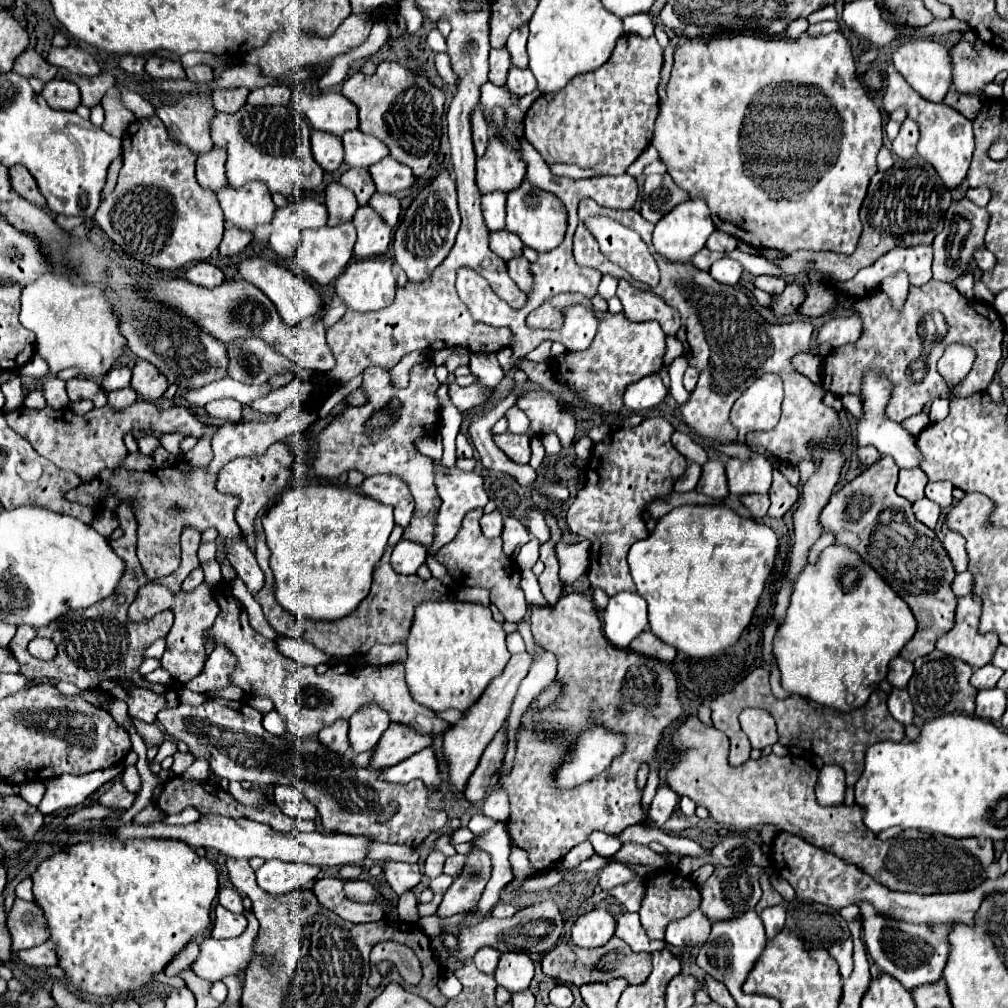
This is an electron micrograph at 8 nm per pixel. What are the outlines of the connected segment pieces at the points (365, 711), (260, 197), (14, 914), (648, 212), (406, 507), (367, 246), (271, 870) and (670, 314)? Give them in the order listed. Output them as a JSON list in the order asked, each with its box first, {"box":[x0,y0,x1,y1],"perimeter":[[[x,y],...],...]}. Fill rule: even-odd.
[{"box":[350,706,390,754],"perimeter":[[[366,706],[352,714],[350,718],[350,746],[356,754],[368,752],[376,746],[384,730],[388,728],[390,718],[378,706]]]},{"box":[218,182,276,232],"perimeter":[[[248,182],[242,188],[228,186],[218,192],[218,202],[224,210],[226,222],[248,232],[254,232],[256,226],[270,222],[276,212],[270,192],[262,182]]]},{"box":[8,898,48,950],"perimeter":[[[16,898],[12,910],[8,912],[8,930],[12,938],[12,950],[32,948],[44,944],[48,940],[48,932],[44,930],[44,916],[34,902],[26,902]]]},{"box":[640,174,688,224],"perimeter":[[[650,174],[650,176],[646,176],[646,182],[644,182],[640,212],[648,222],[656,224],[674,206],[678,206],[680,202],[686,202],[686,200],[688,200],[688,194],[682,188],[678,188],[668,174],[664,174],[664,176]]]},{"box":[360,474,414,528],"perimeter":[[[376,474],[376,476],[368,476],[360,488],[366,496],[376,498],[378,502],[392,504],[396,524],[400,524],[402,528],[408,526],[410,514],[414,510],[414,500],[402,478],[390,474]]]},{"box":[354,206,392,258],"perimeter":[[[360,206],[354,214],[354,226],[358,232],[358,240],[354,244],[354,258],[376,258],[388,252],[392,240],[392,228],[386,226],[370,206]]]},{"box":[256,860,320,894],"perimeter":[[[266,860],[260,870],[256,870],[256,880],[268,894],[288,894],[302,886],[310,886],[320,874],[320,866],[308,866],[298,862]]]},{"box":[616,280,680,334],"perimeter":[[[628,280],[618,282],[616,296],[624,306],[624,314],[632,322],[656,320],[666,334],[676,334],[680,328],[680,314],[670,308],[660,296],[650,290],[636,290]]]}]

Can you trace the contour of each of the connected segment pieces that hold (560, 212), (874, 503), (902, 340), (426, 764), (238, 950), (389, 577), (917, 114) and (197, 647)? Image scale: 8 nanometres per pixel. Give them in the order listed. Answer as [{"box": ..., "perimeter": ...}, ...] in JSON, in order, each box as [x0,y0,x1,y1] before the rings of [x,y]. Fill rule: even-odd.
[{"box":[506,180,568,252],"perimeter":[[[524,180],[520,188],[516,188],[508,194],[506,212],[508,212],[506,230],[518,234],[522,238],[522,242],[528,248],[534,248],[536,252],[554,250],[564,240],[564,234],[568,230],[568,214],[564,210],[564,204],[560,202],[560,198],[548,194],[546,190],[538,190],[538,188],[532,190],[532,184],[528,180]]]},{"box":[820,456,958,662],"perimeter":[[[888,456],[880,458],[842,490],[832,494],[828,506],[820,512],[820,526],[834,534],[836,544],[854,550],[910,606],[918,620],[918,632],[912,642],[902,648],[900,656],[914,662],[918,656],[930,654],[936,640],[954,626],[958,598],[952,592],[952,582],[956,570],[938,536],[918,522],[910,502],[896,494],[896,482],[898,466]]]},{"box":[822,280,1004,422],"perimeter":[[[930,280],[924,286],[910,286],[908,300],[902,312],[896,312],[890,298],[884,292],[876,292],[854,302],[854,312],[862,320],[862,336],[854,344],[834,348],[824,358],[822,388],[842,396],[858,394],[862,376],[876,372],[892,382],[892,398],[886,408],[886,416],[894,422],[902,422],[914,414],[920,414],[928,402],[936,398],[958,396],[960,386],[948,386],[940,376],[936,362],[946,346],[952,342],[964,342],[976,350],[976,360],[968,372],[968,396],[984,392],[992,382],[998,362],[1002,360],[1004,324],[994,310],[982,310],[986,304],[964,298],[952,284]],[[990,312],[990,318],[984,316]]]},{"box":[380,748,442,788],"perimeter":[[[426,748],[424,752],[418,752],[414,756],[410,756],[408,760],[384,768],[380,770],[382,778],[394,784],[408,784],[410,780],[420,778],[428,788],[436,788],[440,786],[442,778],[438,776],[438,768],[436,768],[436,758],[434,758],[434,750]]]},{"box":[192,910,258,982],"perimeter":[[[248,910],[244,914],[248,916],[248,928],[240,938],[208,938],[200,944],[200,956],[192,964],[194,974],[208,982],[218,982],[226,976],[238,976],[248,970],[254,958],[254,942],[258,938],[258,920]]]},{"box":[254,534,442,656],"perimeter":[[[258,534],[258,538],[256,538],[256,560],[258,560],[260,570],[264,572],[264,586],[260,588],[260,592],[254,594],[254,598],[262,606],[266,620],[270,622],[270,626],[276,630],[278,636],[292,636],[298,640],[306,640],[306,642],[314,644],[316,648],[320,648],[322,652],[326,652],[328,656],[366,654],[374,644],[398,644],[398,642],[404,644],[408,638],[408,630],[412,626],[416,606],[432,600],[432,592],[436,592],[436,588],[442,588],[440,582],[434,578],[422,580],[416,574],[412,574],[412,576],[396,574],[392,570],[392,566],[384,562],[374,570],[372,590],[360,602],[356,612],[352,612],[350,616],[346,616],[342,620],[334,620],[334,622],[320,622],[320,624],[312,622],[312,620],[298,622],[300,618],[296,618],[294,614],[288,614],[274,600],[274,588],[272,588],[274,580],[272,580],[272,572],[268,568],[268,558],[270,558],[270,550],[266,546],[264,534]]]},{"box":[884,66,974,188],"perimeter":[[[886,66],[884,70],[884,110],[890,114],[896,108],[906,108],[908,118],[916,120],[920,126],[920,140],[918,140],[918,154],[934,166],[934,170],[940,174],[942,182],[948,188],[956,188],[970,166],[970,158],[974,152],[974,136],[972,136],[972,122],[964,118],[958,110],[952,110],[944,102],[934,104],[924,100],[918,92],[914,92],[912,86],[894,70],[894,66]]]},{"box":[128,582,218,682],"perimeter":[[[148,582],[142,586],[137,593],[134,602],[128,608],[128,618],[132,622],[146,622],[148,618],[156,616],[158,612],[149,612],[149,609],[174,610],[174,626],[166,636],[166,652],[160,658],[162,668],[166,668],[172,678],[180,680],[180,682],[188,682],[192,678],[196,678],[198,674],[202,674],[204,664],[208,660],[206,654],[206,632],[210,630],[210,626],[216,620],[218,614],[218,606],[216,600],[212,598],[210,586],[208,584],[200,584],[194,592],[180,592],[180,594],[172,594],[166,587],[158,586],[155,582]]]}]

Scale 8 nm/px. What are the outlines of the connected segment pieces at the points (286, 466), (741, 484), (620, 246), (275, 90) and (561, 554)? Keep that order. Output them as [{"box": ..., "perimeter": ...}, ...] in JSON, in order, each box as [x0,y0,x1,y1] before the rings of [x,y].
[{"box":[216,442,294,534],"perimeter":[[[276,442],[272,444],[264,456],[260,458],[236,458],[228,462],[220,472],[218,472],[218,482],[216,488],[222,494],[238,494],[242,498],[240,506],[236,508],[236,522],[240,524],[244,534],[254,534],[254,520],[258,512],[268,504],[268,500],[288,486],[288,482],[294,480],[292,474],[292,464],[294,464],[294,454],[288,444]]]},{"box":[726,456,772,494],"perimeter":[[[752,456],[748,462],[730,458],[726,464],[726,478],[730,494],[768,494],[772,486],[772,466],[764,456]]]},{"box":[587,217,658,288],"perimeter":[[[593,217],[587,223],[590,223],[587,227],[596,238],[600,251],[610,262],[624,268],[634,280],[648,288],[658,284],[656,258],[648,252],[648,246],[636,232],[607,217]]]},{"box":[248,84,290,106],"perimeter":[[[276,84],[276,86],[264,86],[256,88],[248,94],[248,104],[252,106],[288,106],[290,102],[290,88],[286,84]]]},{"box":[558,540,590,588],"perimeter":[[[582,540],[578,544],[558,544],[558,562],[560,562],[560,582],[564,588],[572,586],[588,568],[588,550],[590,542]]]}]

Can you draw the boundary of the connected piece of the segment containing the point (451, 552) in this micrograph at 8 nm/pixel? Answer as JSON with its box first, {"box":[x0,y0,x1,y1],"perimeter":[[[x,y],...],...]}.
{"box":[434,510,528,622],"perimeter":[[[472,510],[468,518],[462,520],[462,526],[452,542],[436,550],[434,558],[454,576],[456,582],[464,586],[480,586],[490,592],[492,604],[498,606],[498,610],[504,614],[508,622],[518,622],[524,618],[528,606],[524,600],[524,592],[520,588],[520,570],[512,558],[508,558],[502,550],[502,538],[488,540],[484,538],[480,530],[480,516],[482,510]]]}

